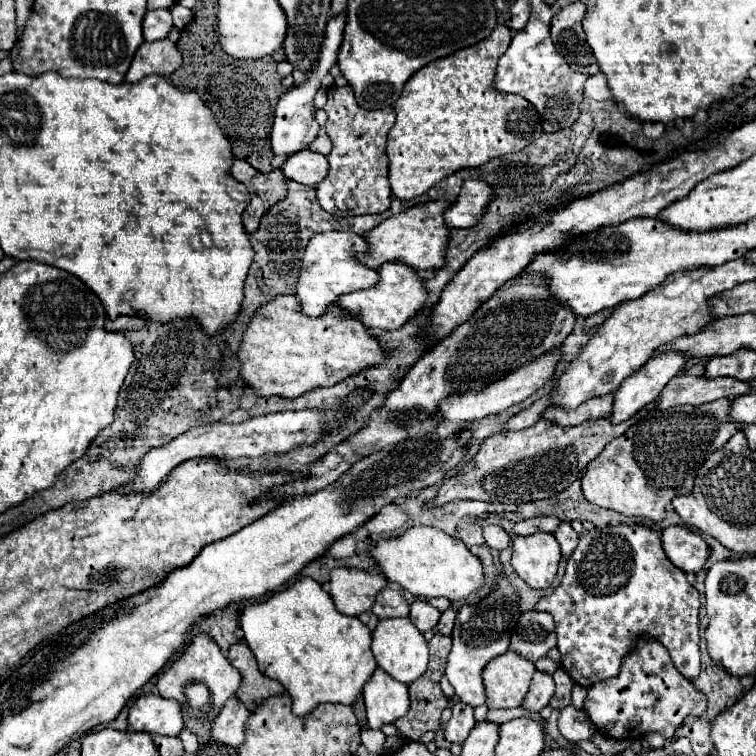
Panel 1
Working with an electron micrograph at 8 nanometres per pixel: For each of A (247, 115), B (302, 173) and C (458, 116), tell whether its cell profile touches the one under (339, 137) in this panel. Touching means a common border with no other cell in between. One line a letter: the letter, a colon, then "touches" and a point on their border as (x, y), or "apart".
A: apart
B: touches (328, 171)
C: touches (386, 152)

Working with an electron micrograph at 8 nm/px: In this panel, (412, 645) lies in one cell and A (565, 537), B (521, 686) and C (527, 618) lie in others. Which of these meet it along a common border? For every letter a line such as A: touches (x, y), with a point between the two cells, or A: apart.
A: apart
B: apart
C: apart

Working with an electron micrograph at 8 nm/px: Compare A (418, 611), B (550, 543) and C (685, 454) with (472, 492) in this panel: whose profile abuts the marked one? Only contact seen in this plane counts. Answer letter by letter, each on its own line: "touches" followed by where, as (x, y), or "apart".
A: apart
B: apart
C: touches (608, 442)

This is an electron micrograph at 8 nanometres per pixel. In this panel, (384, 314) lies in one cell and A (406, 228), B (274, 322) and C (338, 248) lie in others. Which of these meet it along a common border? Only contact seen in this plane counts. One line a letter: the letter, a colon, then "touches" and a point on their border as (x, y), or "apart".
A: touches (399, 262)
B: touches (355, 317)
C: touches (360, 289)

